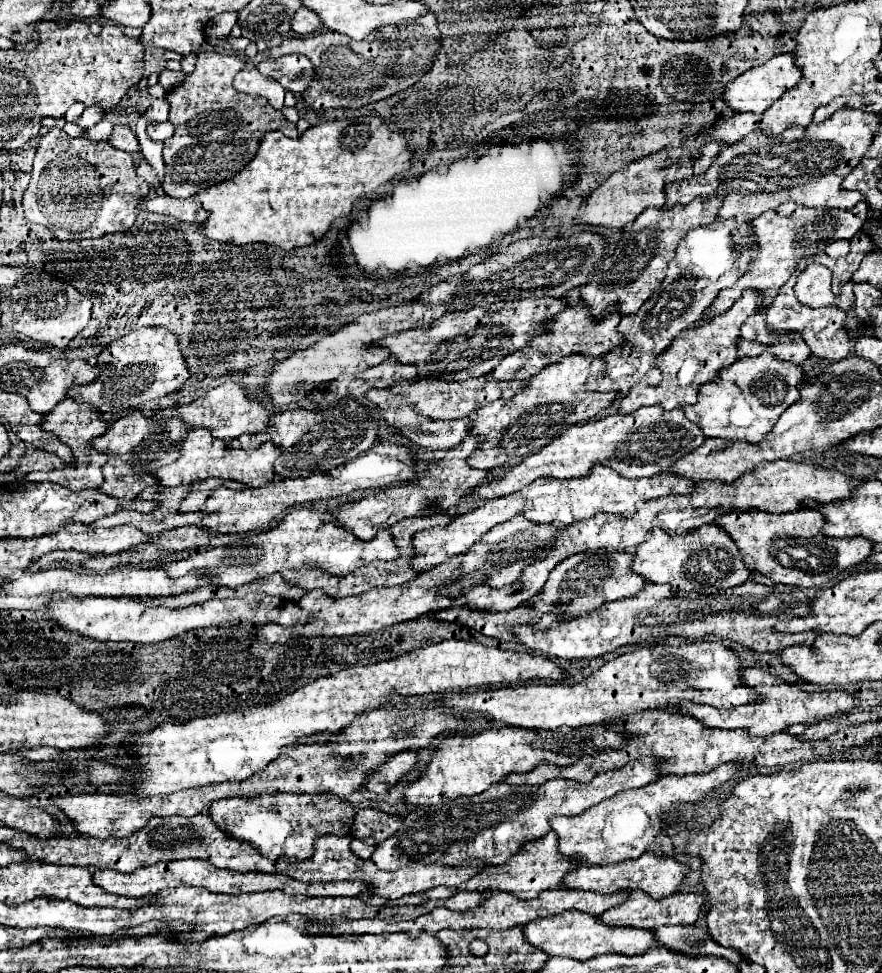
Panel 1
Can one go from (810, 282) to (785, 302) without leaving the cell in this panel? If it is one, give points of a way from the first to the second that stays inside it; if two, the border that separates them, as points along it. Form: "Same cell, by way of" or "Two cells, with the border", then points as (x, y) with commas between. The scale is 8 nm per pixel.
Two cells, with the border (797, 273), (797, 282), (794, 287), (797, 301), (811, 307), (811, 309), (823, 309), (833, 306), (846, 312)

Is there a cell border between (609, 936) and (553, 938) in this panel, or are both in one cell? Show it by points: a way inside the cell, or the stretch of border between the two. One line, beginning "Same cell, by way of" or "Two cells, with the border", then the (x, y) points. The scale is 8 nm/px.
Same cell, by way of (569, 932)

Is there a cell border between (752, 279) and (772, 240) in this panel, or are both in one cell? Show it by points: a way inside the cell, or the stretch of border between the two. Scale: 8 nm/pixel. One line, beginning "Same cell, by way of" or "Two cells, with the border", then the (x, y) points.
Same cell, by way of (764, 261)

